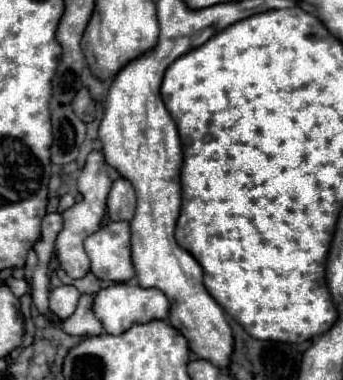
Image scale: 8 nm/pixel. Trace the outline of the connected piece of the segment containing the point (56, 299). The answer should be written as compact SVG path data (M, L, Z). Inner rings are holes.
M57 286L49 292L49 308L61 318L69 318L69 314L73 314L73 310L77 308L77 300L79 300L79 290L75 286Z

